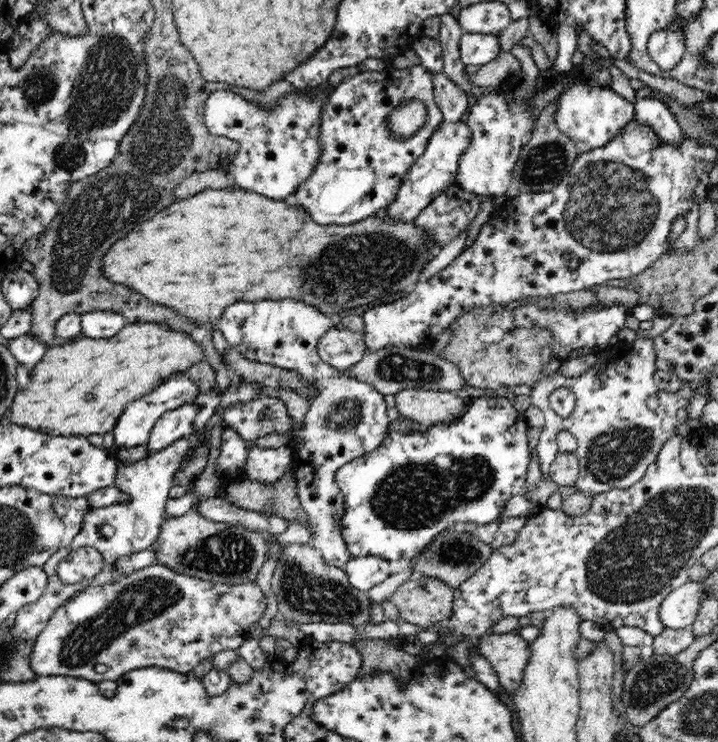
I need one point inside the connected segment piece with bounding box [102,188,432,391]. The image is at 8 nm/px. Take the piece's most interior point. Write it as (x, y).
(200, 255)

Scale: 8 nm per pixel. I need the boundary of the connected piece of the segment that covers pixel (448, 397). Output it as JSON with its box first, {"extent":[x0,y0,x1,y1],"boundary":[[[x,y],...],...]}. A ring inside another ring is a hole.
{"extent":[395,389,466,428],"boundary":[[[403,389],[395,396],[395,407],[400,416],[413,419],[414,425],[420,428],[458,420],[466,404],[456,392],[423,389]]]}

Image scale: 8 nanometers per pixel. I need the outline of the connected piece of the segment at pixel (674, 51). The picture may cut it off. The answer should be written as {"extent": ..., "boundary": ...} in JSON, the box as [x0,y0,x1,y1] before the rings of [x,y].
{"extent":[647,29,684,70],"boundary":[[[680,29],[653,32],[647,40],[647,51],[662,70],[670,70],[684,56],[684,33]]]}

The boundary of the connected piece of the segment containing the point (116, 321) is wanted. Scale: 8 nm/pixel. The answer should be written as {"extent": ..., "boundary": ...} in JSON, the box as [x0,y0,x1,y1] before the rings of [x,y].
{"extent":[81,311,128,339],"boundary":[[[92,311],[81,318],[82,336],[92,339],[111,338],[128,324],[122,314],[111,311]]]}

